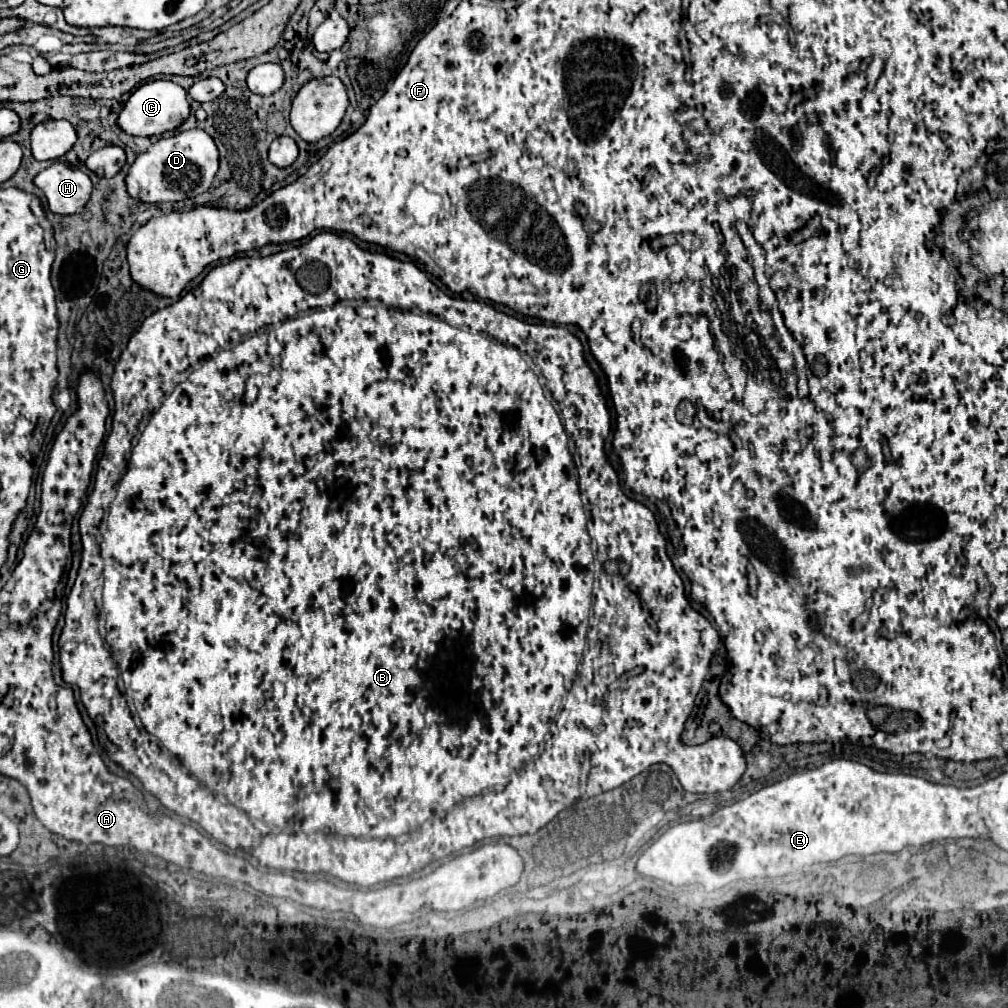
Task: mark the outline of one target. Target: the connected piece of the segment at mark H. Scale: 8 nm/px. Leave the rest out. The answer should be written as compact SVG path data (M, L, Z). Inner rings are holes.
M55 162L35 176L35 184L47 196L49 208L55 214L77 214L85 208L91 196L91 180L79 168L65 162Z

